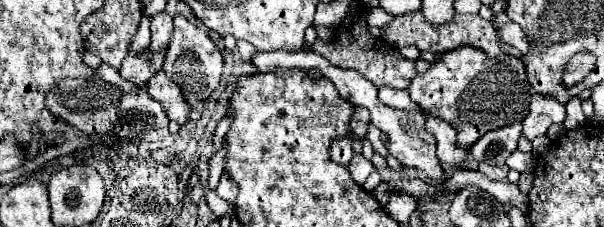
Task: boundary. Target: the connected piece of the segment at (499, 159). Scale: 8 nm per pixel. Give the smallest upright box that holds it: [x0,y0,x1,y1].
[470,123,522,165]

